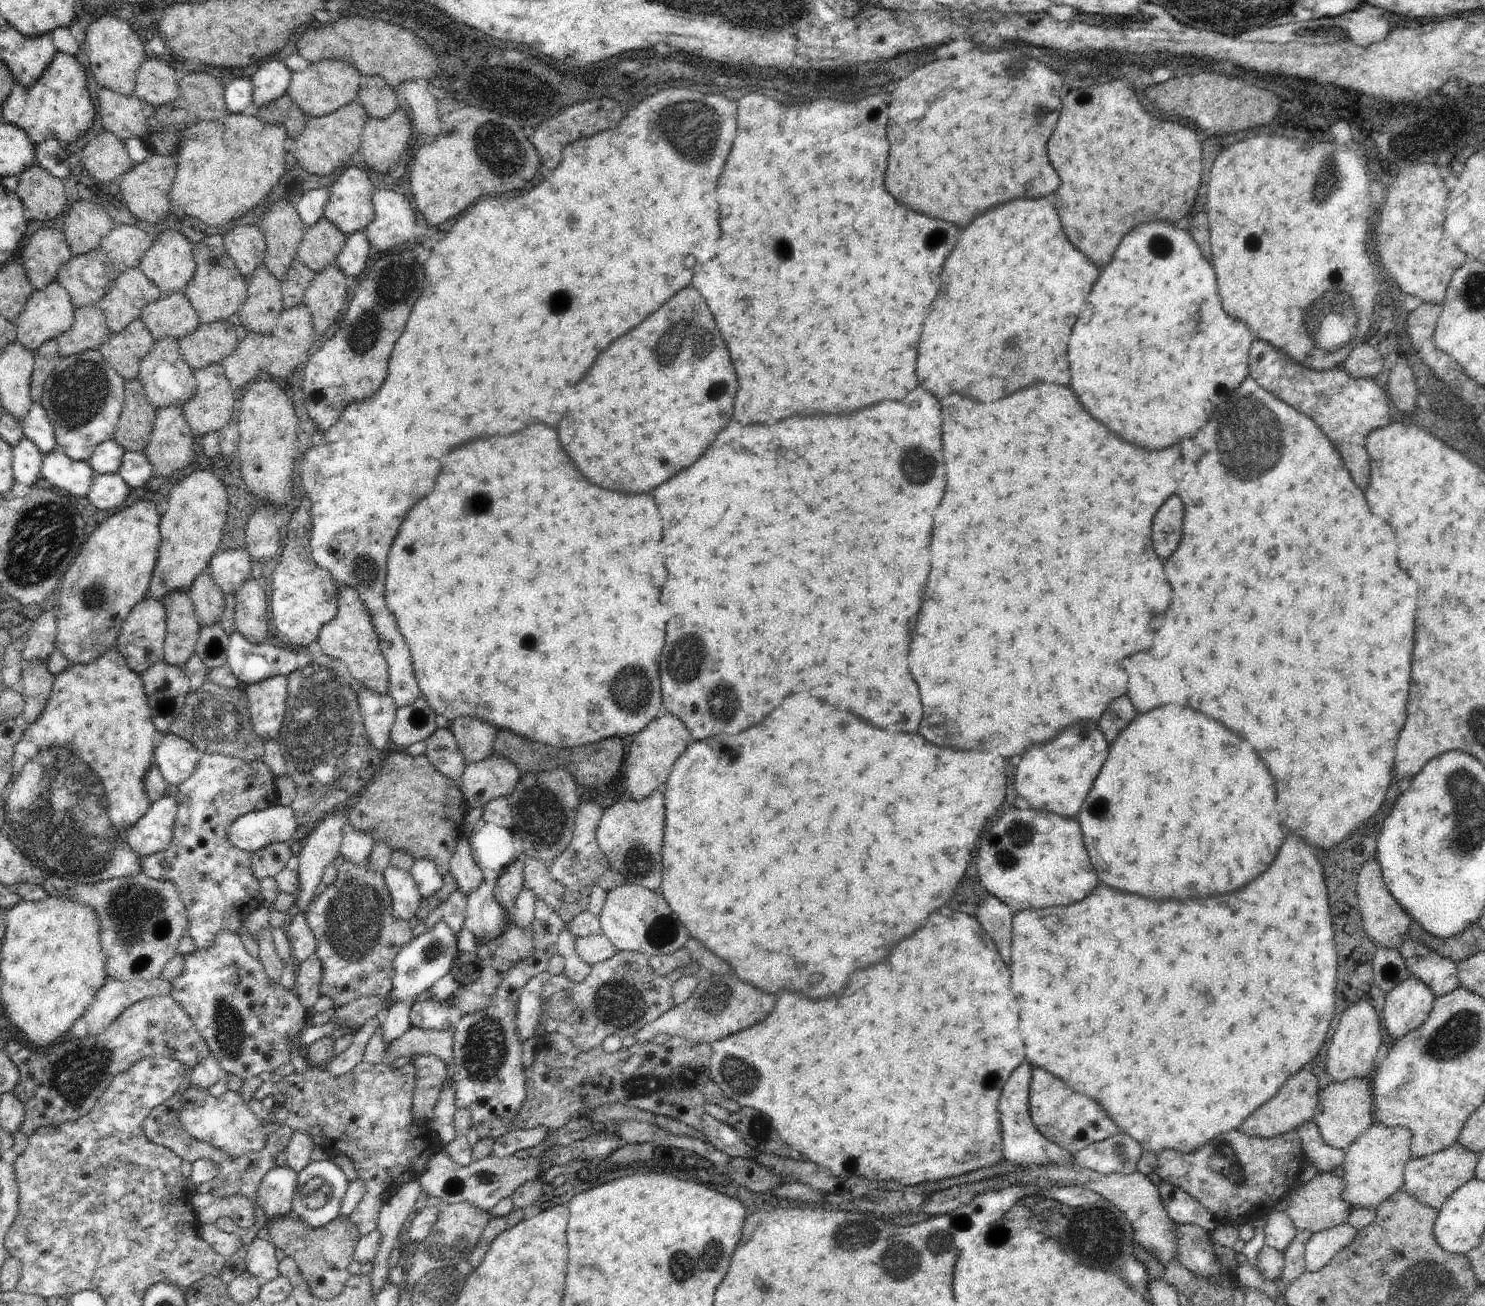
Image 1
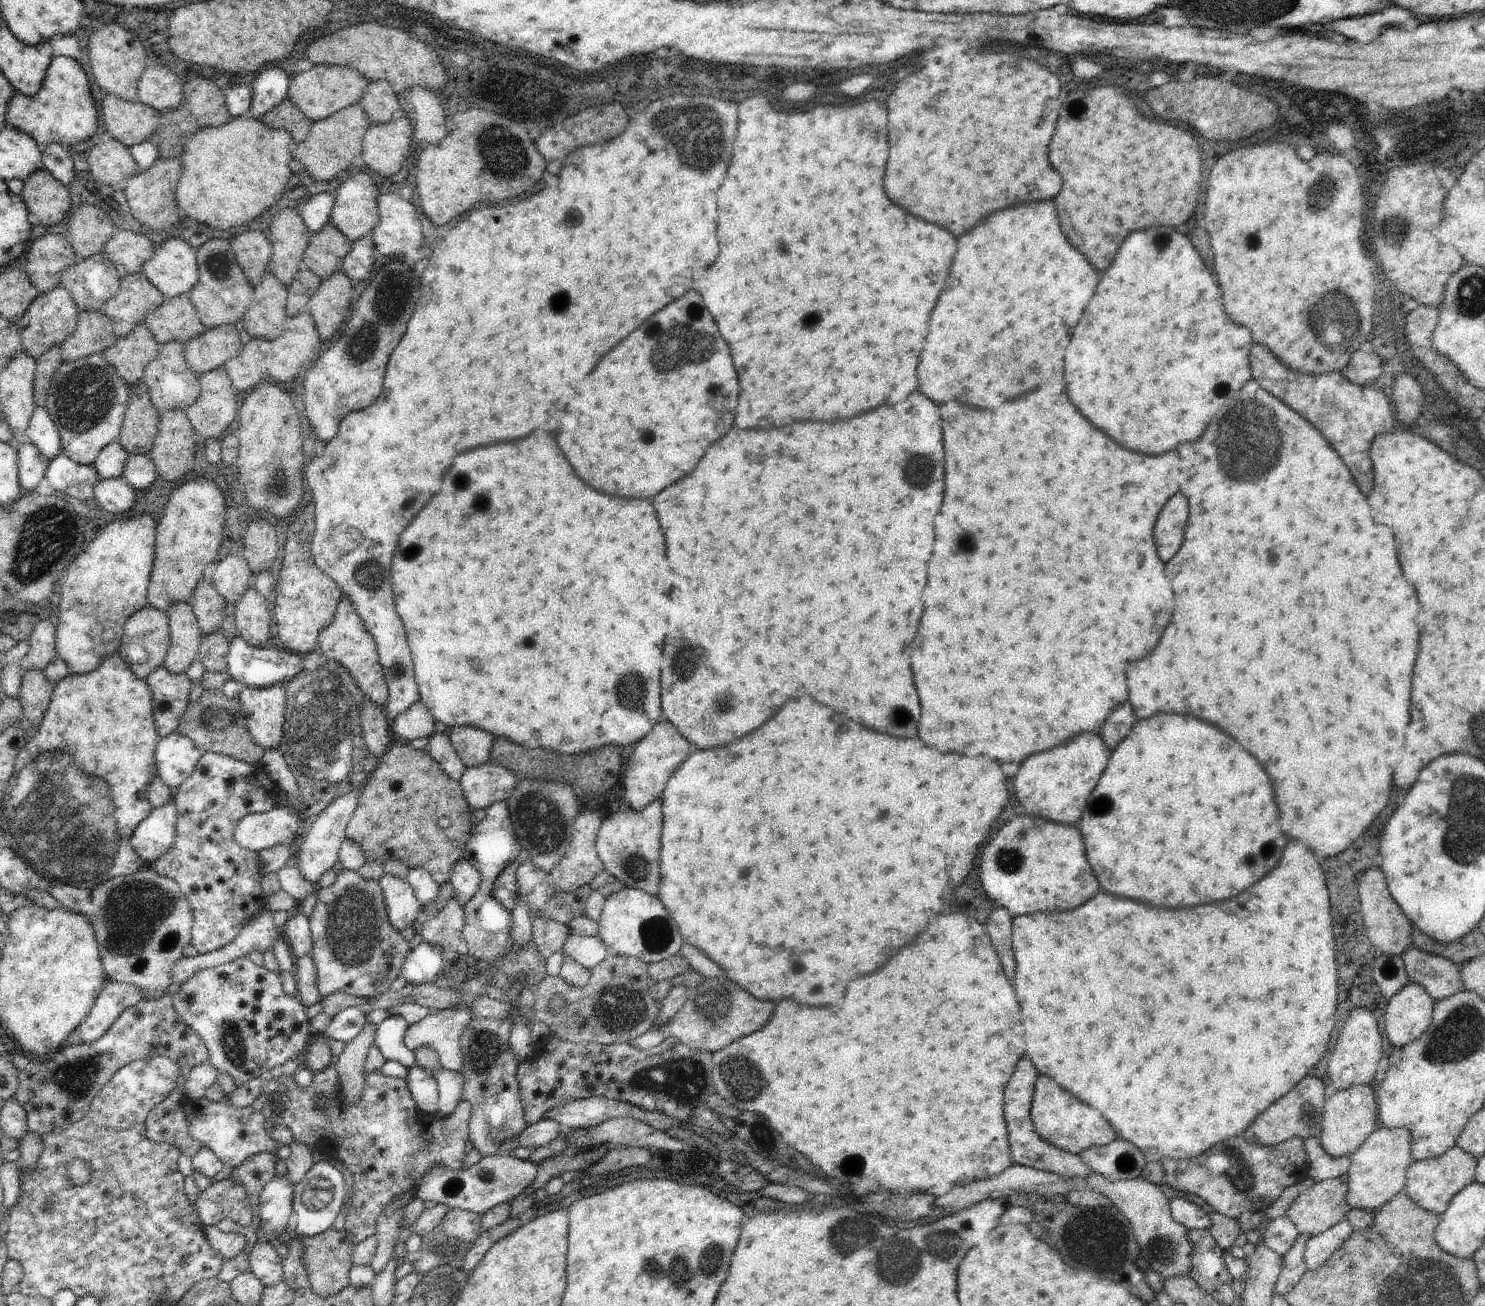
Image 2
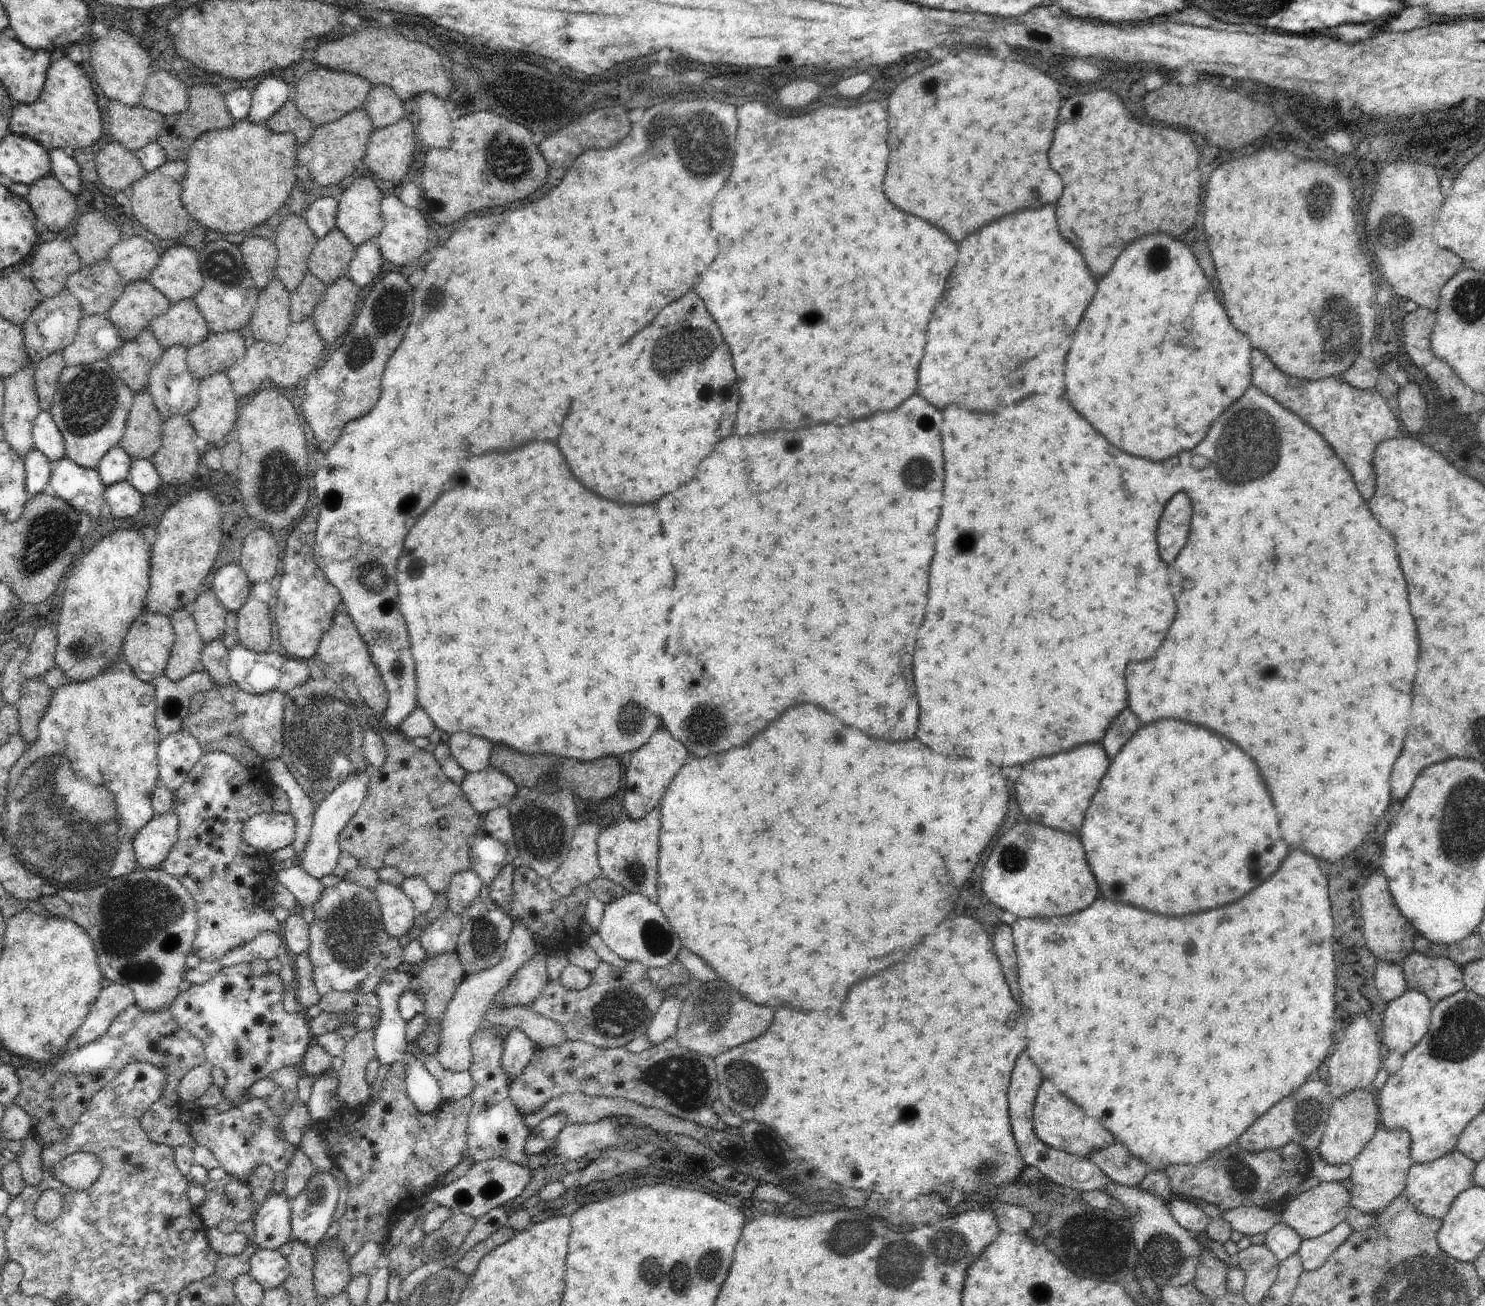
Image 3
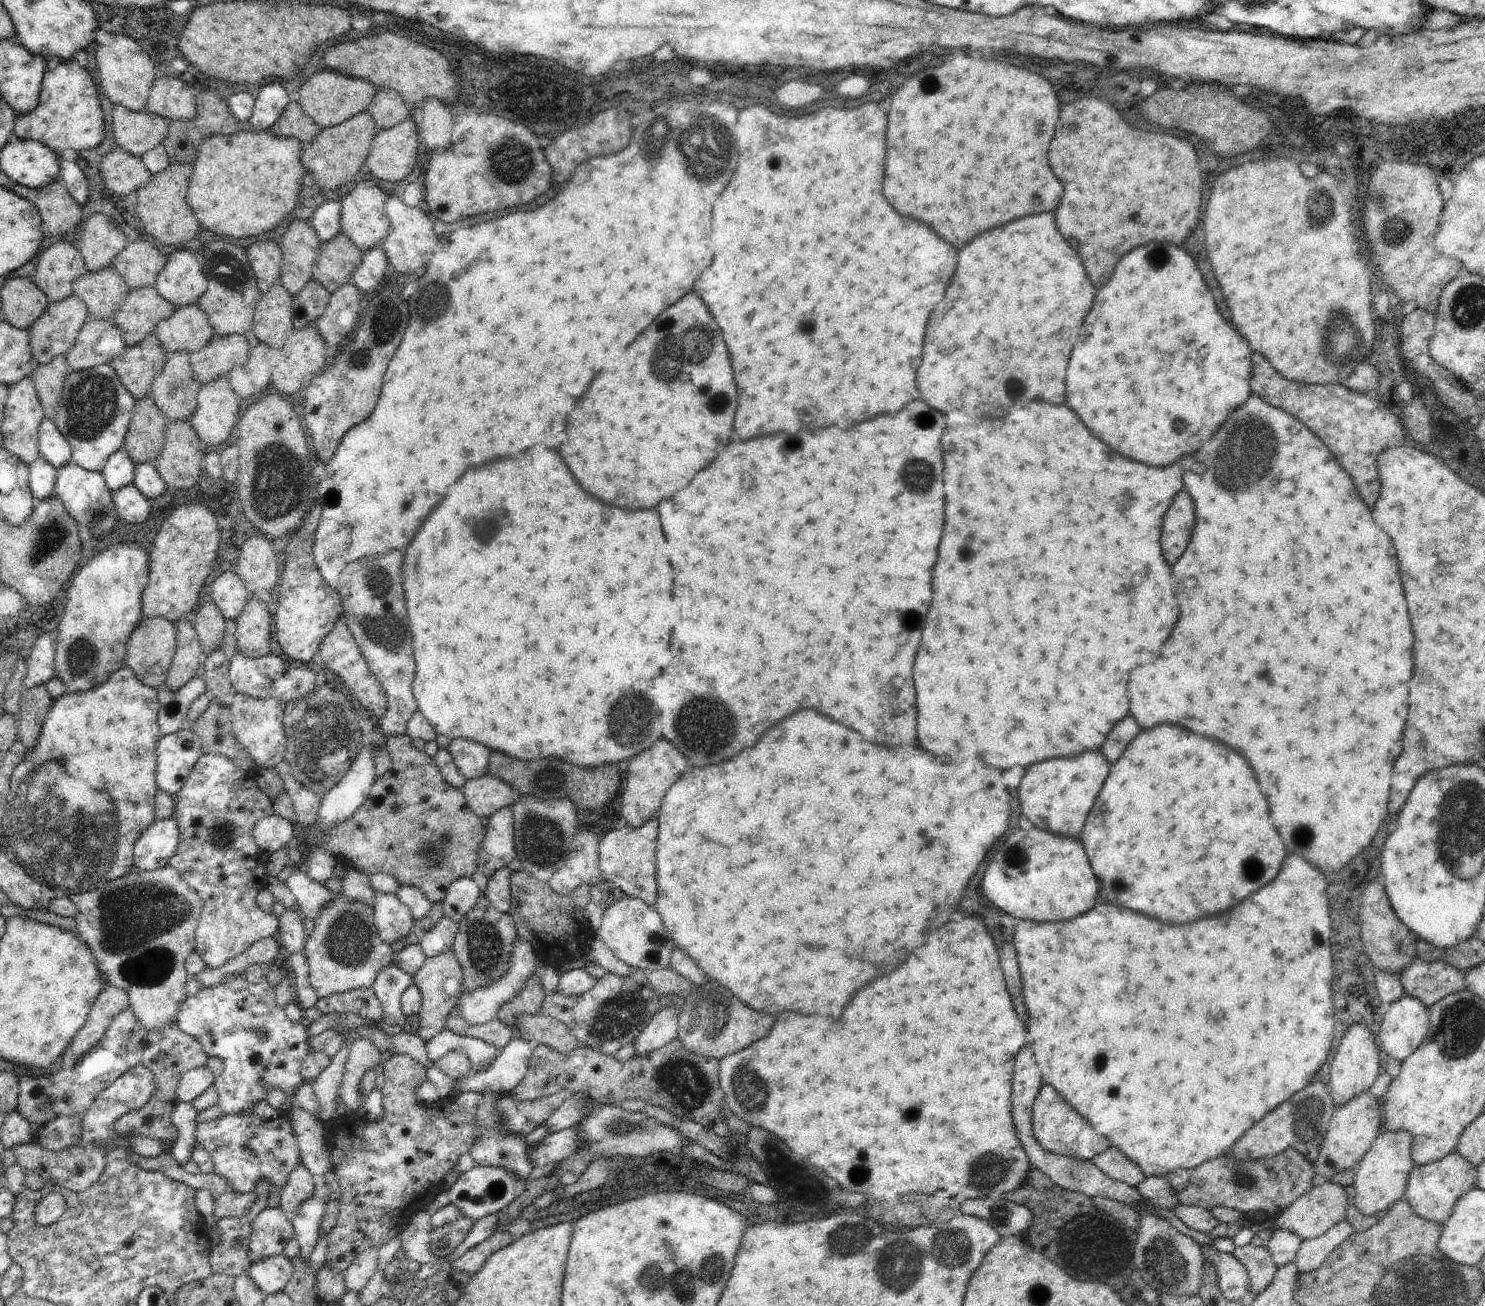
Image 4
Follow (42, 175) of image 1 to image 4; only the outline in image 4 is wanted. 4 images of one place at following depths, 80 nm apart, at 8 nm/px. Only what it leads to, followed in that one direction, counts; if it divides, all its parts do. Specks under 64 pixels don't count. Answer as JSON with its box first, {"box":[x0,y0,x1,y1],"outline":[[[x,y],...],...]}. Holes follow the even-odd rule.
{"box":[34,180,83,239],"outline":[[[60,180],[38,189],[34,205],[41,214],[45,236],[66,239],[76,226],[82,226],[83,208],[70,196]]]}

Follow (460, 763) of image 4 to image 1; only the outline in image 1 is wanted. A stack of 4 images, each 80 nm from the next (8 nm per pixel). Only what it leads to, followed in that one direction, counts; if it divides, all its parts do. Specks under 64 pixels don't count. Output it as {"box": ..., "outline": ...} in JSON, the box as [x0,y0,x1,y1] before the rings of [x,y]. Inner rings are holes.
{"box":[449,716,500,763],"outline":[[[468,716],[450,722],[449,727],[466,763],[484,760],[494,752],[493,744],[500,731],[495,726]]]}

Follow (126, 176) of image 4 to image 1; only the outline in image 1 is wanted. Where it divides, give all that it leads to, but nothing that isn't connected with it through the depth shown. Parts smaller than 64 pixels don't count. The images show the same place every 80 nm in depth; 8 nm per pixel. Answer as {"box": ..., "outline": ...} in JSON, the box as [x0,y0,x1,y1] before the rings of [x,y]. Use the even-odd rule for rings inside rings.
{"box":[81,132,136,183],"outline":[[[101,132],[92,142],[86,144],[81,150],[86,168],[93,177],[105,183],[112,181],[118,182],[128,171],[131,171],[136,165],[126,150],[123,140],[120,140],[115,134],[110,132]]]}

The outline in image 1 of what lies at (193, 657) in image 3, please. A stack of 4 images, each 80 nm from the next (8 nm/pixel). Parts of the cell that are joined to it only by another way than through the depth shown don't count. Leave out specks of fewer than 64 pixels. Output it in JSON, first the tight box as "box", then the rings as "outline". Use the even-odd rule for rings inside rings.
{"box":[163,592,202,668],"outline":[[[187,592],[170,593],[163,600],[166,626],[163,660],[169,665],[184,668],[195,653],[195,646],[202,627]]]}

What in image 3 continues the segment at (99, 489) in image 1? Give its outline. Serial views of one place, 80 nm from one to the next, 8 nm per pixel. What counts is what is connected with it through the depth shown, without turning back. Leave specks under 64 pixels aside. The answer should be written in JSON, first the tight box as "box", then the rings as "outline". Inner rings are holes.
{"box":[104,481,144,518],"outline":[[[124,481],[106,487],[104,491],[104,502],[106,510],[114,516],[130,518],[144,510],[142,493],[139,493],[130,483]]]}

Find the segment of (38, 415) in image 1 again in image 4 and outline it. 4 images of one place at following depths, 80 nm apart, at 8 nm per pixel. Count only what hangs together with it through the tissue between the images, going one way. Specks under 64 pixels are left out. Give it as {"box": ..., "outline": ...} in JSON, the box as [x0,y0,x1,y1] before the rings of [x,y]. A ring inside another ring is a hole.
{"box":[39,419,72,469],"outline":[[[44,419],[39,428],[39,452],[40,456],[61,469],[71,460],[72,447],[62,436],[53,419]]]}

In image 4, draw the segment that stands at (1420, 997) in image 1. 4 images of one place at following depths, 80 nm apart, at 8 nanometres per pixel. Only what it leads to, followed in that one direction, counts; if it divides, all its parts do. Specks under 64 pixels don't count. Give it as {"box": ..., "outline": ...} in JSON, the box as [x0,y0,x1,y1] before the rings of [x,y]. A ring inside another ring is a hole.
{"box":[1378,996,1430,1062],"outline":[[[1402,996],[1390,1006],[1378,1030],[1379,1048],[1398,1062],[1403,1062],[1422,1044],[1429,1027],[1430,1012],[1420,1000]]]}

